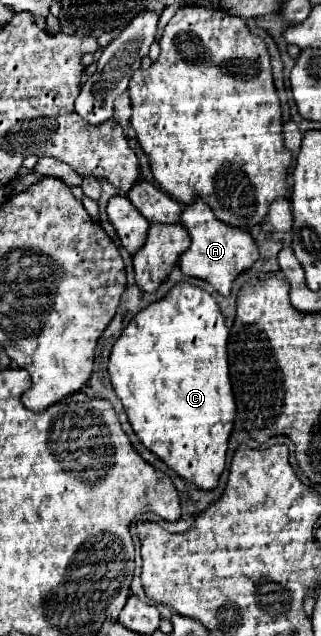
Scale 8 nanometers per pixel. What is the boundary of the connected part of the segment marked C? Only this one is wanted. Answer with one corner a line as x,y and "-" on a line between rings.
181,282
177,284
163,300
151,304
149,308
141,310
131,322
129,326
123,330
123,334
117,338
113,350
111,350
111,356
109,356
109,376
111,376
111,382
113,382
113,388
119,396
119,400
123,402
123,408
125,408
125,414
129,418
129,424
131,428
135,430
137,438
143,442
143,446
147,450
151,450
159,460
163,460
175,474
179,474
183,480
189,480
193,482
197,488
201,490
213,490
217,488
219,484
219,476
223,474
225,470
225,456
227,456
227,444
229,444
229,436
231,436
231,430
233,430
233,422
235,422
235,398
233,398
233,390
231,390
231,380
229,380
229,362
227,362
227,340
229,340
229,328
227,328
227,322
225,322
225,316
221,314
215,298
189,284
189,282

